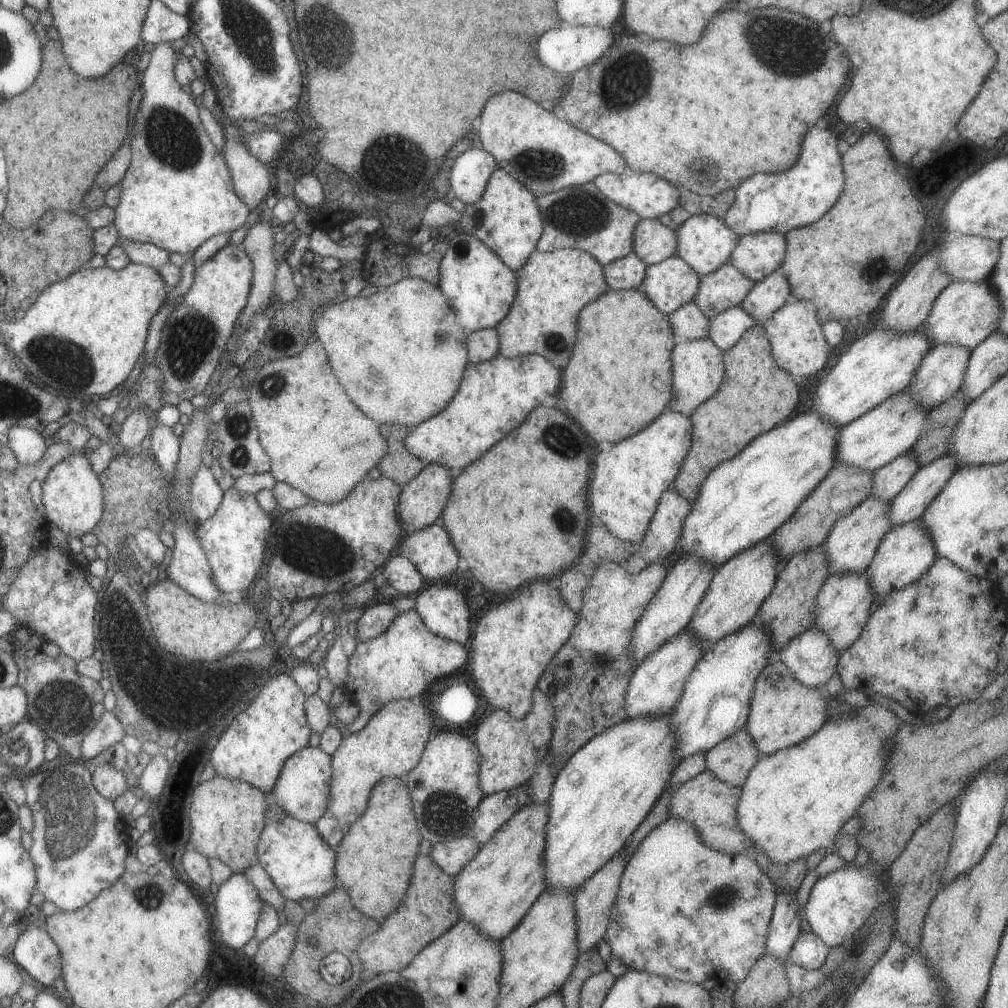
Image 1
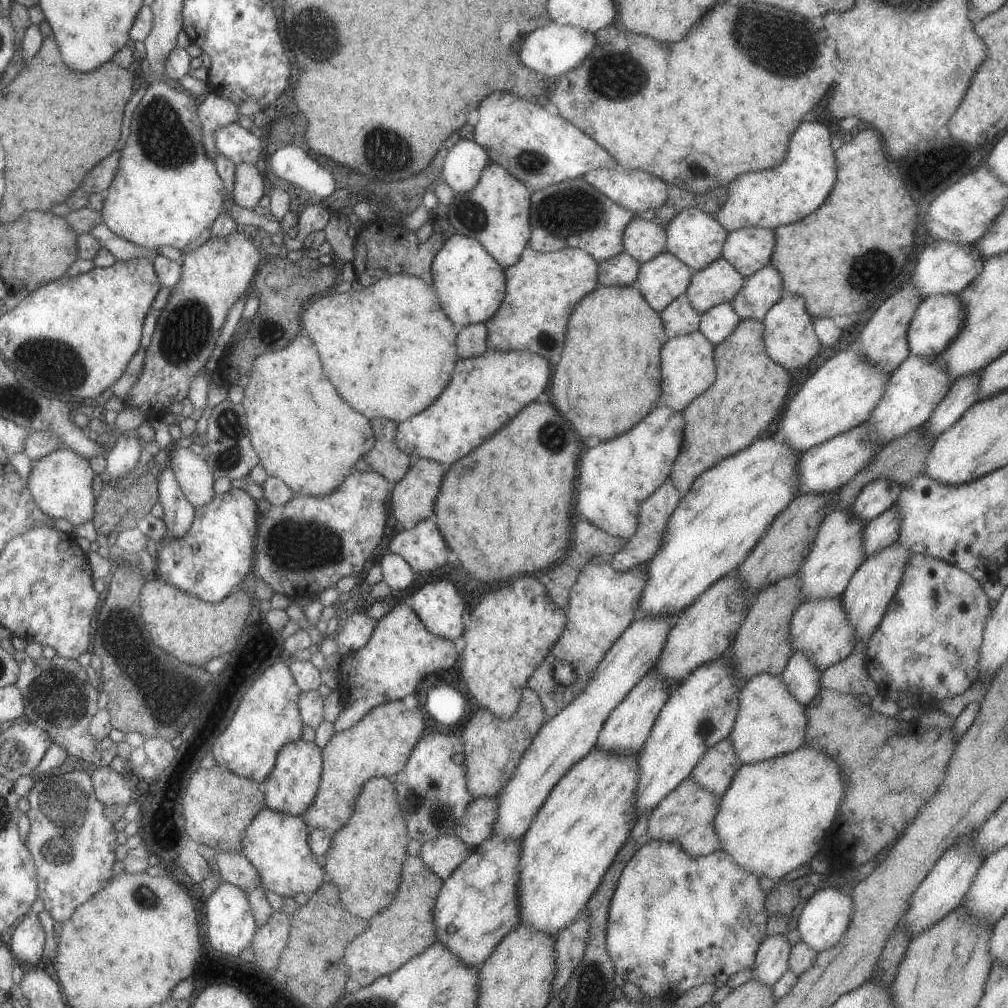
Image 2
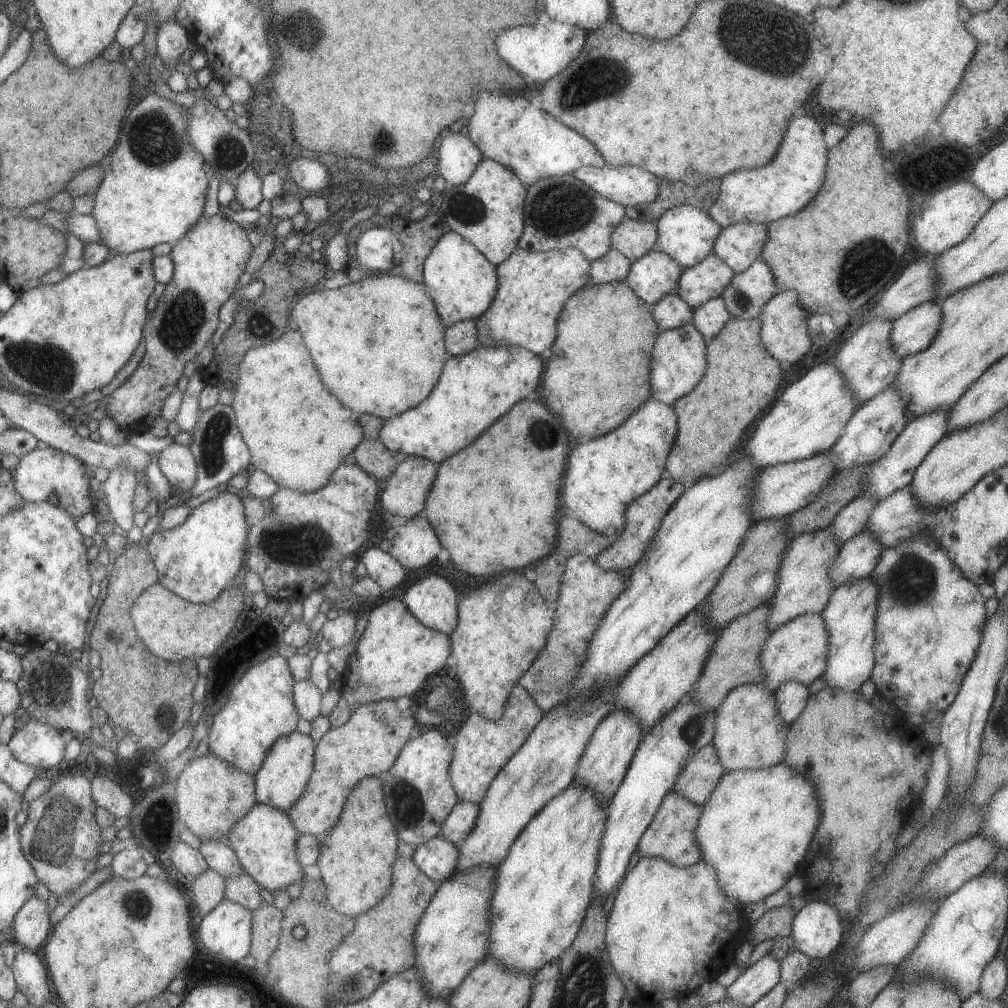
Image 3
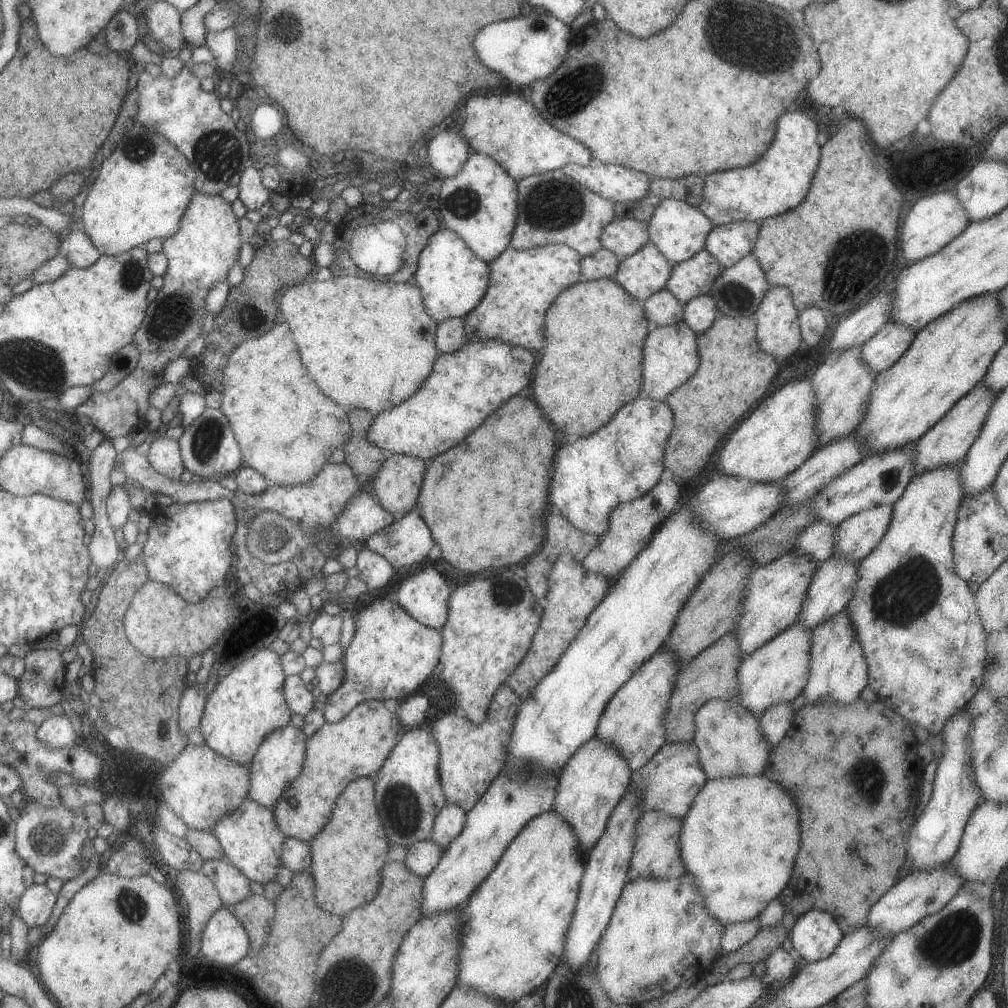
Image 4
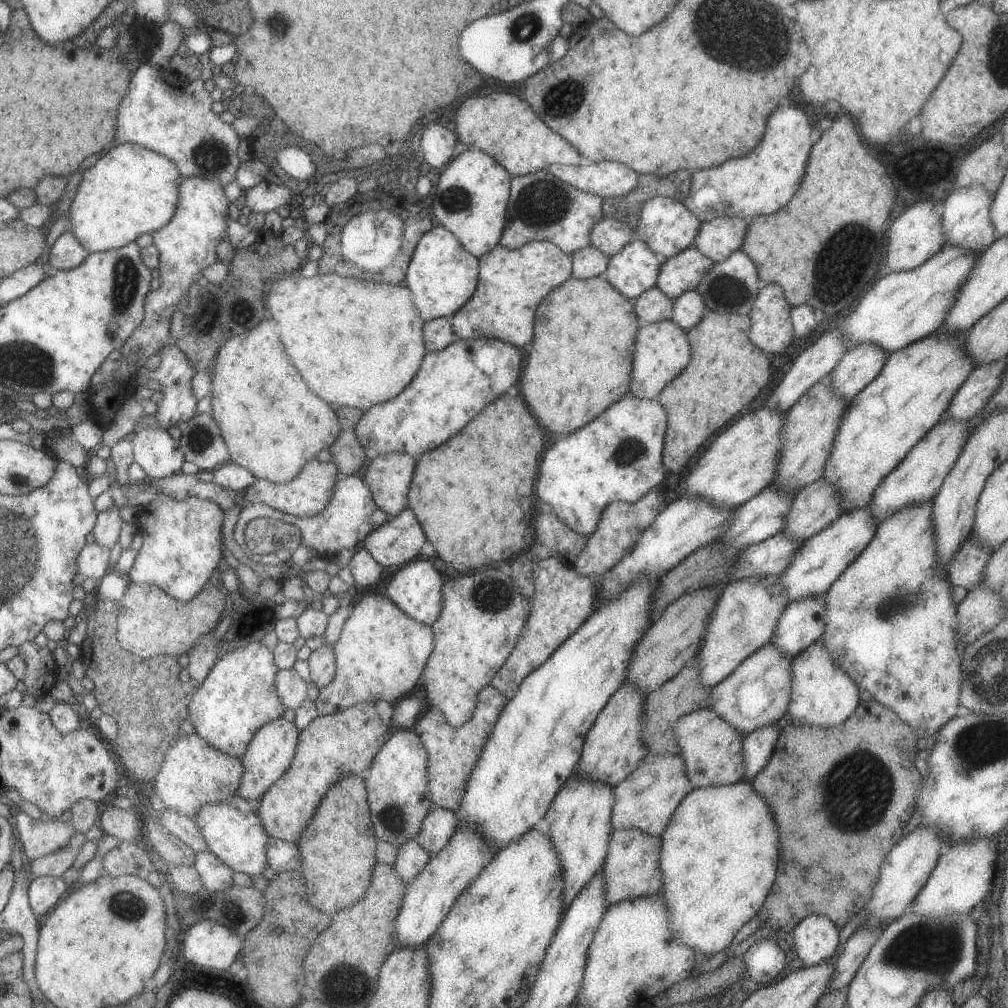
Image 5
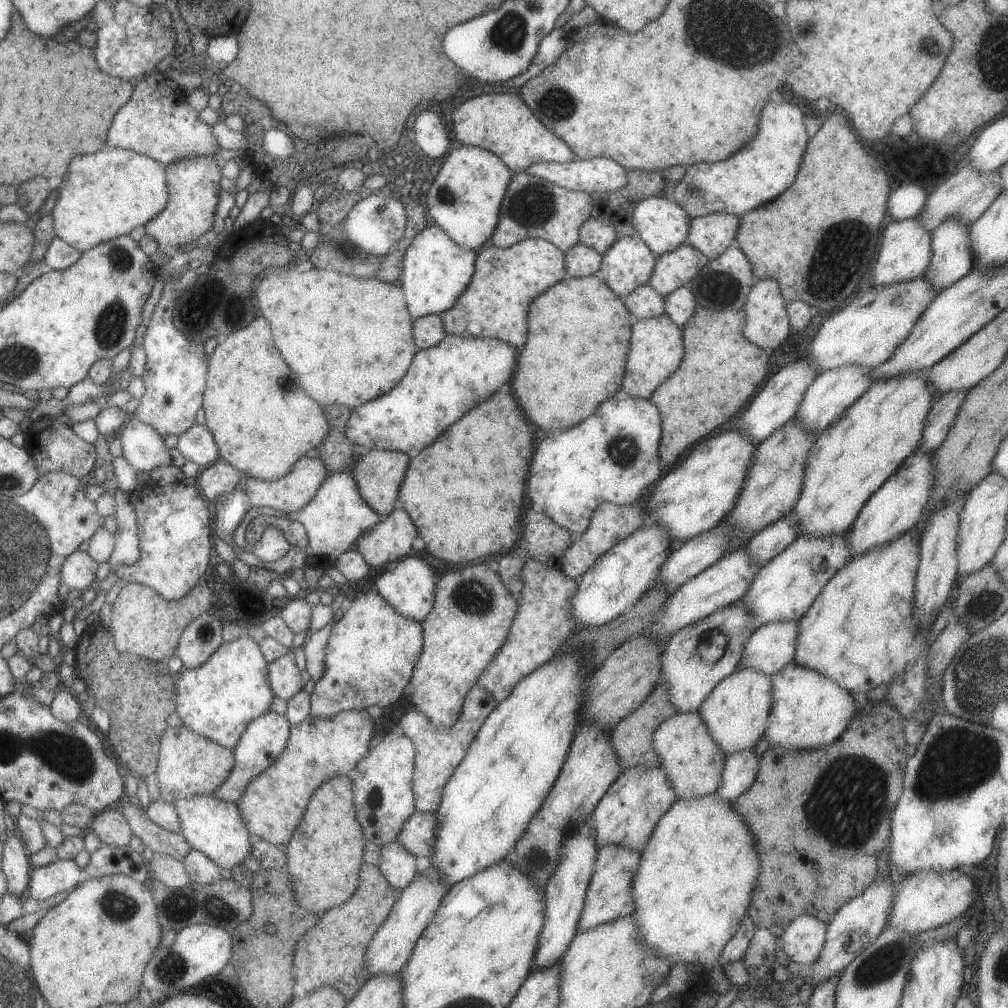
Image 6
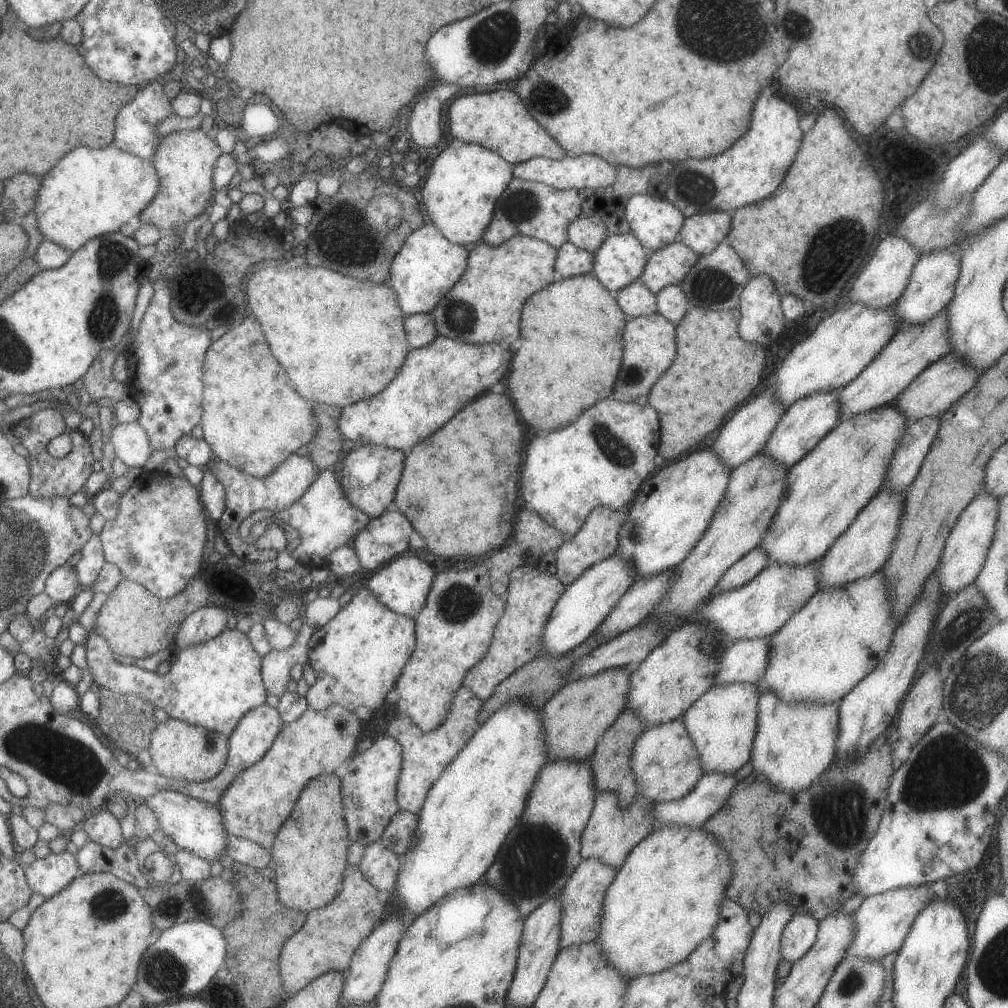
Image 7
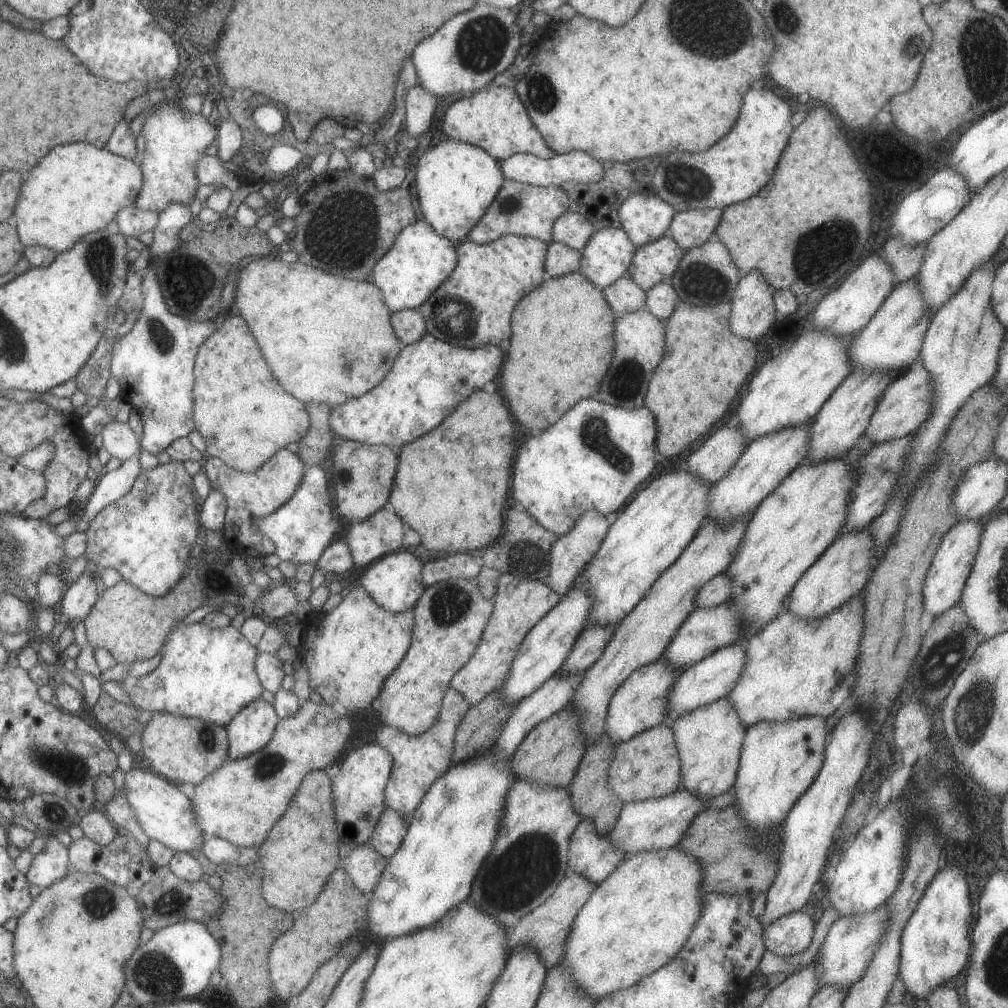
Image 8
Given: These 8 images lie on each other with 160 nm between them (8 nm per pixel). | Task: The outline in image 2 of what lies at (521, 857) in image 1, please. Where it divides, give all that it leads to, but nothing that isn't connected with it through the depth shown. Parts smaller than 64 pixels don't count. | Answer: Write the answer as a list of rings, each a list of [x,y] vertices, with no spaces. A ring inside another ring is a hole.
[[[489,837],[479,846],[472,848],[452,870],[452,873],[442,880],[441,888],[434,902],[432,913],[436,926],[436,940],[446,946],[460,961],[467,966],[479,965],[492,953],[495,945],[509,934],[519,923],[518,913],[518,862],[520,861],[521,838],[500,839]]]

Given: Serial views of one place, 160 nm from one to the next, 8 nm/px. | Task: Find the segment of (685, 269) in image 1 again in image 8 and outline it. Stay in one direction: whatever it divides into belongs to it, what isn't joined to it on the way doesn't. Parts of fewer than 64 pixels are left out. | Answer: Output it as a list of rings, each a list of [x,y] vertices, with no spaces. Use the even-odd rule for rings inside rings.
[[[604,228],[595,231],[587,241],[585,248],[581,251],[581,260],[579,261],[579,272],[586,276],[596,287],[600,289],[613,284],[615,280],[621,277],[629,277],[627,272],[631,264],[636,246],[621,228]]]

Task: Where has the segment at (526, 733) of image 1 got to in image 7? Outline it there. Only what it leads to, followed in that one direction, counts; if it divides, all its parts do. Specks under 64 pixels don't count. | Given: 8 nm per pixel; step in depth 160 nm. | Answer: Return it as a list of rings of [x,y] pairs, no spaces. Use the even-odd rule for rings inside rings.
[[[462,686],[454,694],[446,719],[436,729],[423,732],[403,714],[390,720],[385,734],[394,738],[402,748],[401,772],[396,782],[396,801],[401,811],[418,814],[431,785],[479,728],[478,714],[481,707],[482,700],[479,700],[467,687]]]

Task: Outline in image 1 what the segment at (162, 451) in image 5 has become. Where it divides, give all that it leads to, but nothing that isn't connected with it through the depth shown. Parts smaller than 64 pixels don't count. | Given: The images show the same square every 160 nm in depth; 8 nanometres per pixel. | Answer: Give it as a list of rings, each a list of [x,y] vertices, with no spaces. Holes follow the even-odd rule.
[[[199,467],[190,486],[190,505],[195,518],[201,522],[211,518],[221,502],[222,494],[209,468]]]

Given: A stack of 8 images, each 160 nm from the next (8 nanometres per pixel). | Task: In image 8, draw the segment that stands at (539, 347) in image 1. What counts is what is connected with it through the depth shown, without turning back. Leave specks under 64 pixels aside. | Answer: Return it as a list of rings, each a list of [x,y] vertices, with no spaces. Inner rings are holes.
[[[503,235],[487,244],[469,240],[455,243],[457,264],[451,274],[429,295],[418,308],[425,319],[426,332],[432,337],[464,349],[483,345],[505,346],[509,332],[509,318],[520,298],[543,282],[544,260],[548,244],[533,237]]]

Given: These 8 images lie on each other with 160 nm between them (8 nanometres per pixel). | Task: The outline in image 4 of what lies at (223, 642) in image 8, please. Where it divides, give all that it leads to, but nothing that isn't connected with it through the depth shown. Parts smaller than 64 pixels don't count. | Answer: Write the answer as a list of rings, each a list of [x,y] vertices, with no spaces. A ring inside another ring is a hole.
[[[270,648],[256,652],[231,669],[204,704],[198,729],[205,745],[216,754],[247,767],[263,739],[270,732],[289,725],[292,712],[284,699],[284,678],[280,656]]]

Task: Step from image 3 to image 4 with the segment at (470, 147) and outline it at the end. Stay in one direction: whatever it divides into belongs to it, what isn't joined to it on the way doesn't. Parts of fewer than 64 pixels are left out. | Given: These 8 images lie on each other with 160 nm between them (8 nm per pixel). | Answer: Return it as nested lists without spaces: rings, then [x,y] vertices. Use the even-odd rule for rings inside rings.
[[[439,132],[427,143],[426,160],[430,168],[446,177],[455,176],[470,157],[469,145],[461,134]]]

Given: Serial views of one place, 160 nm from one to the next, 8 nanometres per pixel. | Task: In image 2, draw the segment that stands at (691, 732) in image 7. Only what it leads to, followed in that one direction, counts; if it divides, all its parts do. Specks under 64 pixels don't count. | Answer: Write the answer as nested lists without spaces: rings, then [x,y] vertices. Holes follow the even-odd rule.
[[[825,597],[801,601],[791,615],[788,638],[795,651],[804,652],[821,670],[847,658],[856,646],[853,627],[850,625],[841,597]]]

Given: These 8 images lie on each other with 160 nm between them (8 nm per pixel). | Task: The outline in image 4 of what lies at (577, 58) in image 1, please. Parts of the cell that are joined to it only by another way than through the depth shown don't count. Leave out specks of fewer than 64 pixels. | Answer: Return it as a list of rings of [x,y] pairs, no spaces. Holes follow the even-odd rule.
[[[519,15],[515,20],[495,22],[481,28],[475,36],[475,52],[479,60],[492,71],[517,86],[528,86],[533,81],[549,76],[562,62],[575,32],[571,26],[549,16]]]

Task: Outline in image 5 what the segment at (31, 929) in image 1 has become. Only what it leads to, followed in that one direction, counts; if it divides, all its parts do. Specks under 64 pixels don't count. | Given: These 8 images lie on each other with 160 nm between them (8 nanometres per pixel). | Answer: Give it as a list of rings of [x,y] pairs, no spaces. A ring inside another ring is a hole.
[[[30,877],[26,893],[35,918],[49,912],[68,891],[61,877]]]

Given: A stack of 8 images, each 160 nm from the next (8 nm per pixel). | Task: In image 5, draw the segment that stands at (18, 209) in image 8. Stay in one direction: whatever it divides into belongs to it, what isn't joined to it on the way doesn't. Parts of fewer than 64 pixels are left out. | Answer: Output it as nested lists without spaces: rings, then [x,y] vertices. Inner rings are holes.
[[[119,143],[119,146],[101,156],[95,166],[83,172],[82,181],[70,204],[70,224],[67,230],[75,235],[88,253],[121,248],[128,242],[134,242],[135,238],[144,232],[151,234],[163,228],[171,220],[176,209],[181,181],[182,176],[175,163],[166,156],[137,143]]]

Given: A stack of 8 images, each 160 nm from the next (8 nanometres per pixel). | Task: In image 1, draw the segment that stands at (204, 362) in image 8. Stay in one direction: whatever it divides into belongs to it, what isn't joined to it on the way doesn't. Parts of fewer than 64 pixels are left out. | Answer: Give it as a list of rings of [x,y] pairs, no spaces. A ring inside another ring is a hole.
[[[309,339],[308,343],[303,347],[303,350],[295,356],[289,358],[272,360],[265,363],[255,374],[255,377],[249,378],[249,382],[246,384],[248,396],[248,402],[250,410],[252,411],[253,418],[258,428],[258,440],[262,444],[265,450],[265,454],[270,460],[270,473],[276,478],[277,481],[283,481],[284,483],[294,486],[299,489],[309,500],[325,503],[326,505],[331,503],[338,503],[341,499],[344,499],[354,486],[366,476],[367,471],[371,470],[376,464],[387,454],[388,448],[385,439],[377,432],[377,426],[345,396],[343,388],[339,386],[337,377],[327,360],[327,355],[323,345],[317,339]]]

